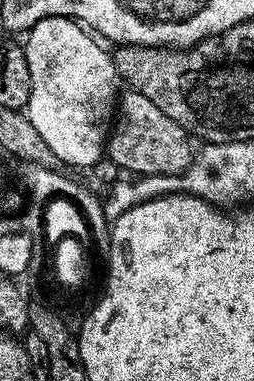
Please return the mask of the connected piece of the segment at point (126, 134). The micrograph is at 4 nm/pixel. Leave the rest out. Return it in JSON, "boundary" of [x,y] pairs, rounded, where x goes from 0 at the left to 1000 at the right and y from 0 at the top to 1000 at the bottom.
{"boundary":[[[500,231],[465,257],[461,315],[445,320],[425,362],[425,412],[480,444],[516,444],[528,459],[642,465],[646,459],[720,457],[756,430],[740,352],[713,328],[693,325],[598,260],[551,249],[551,239]]]}

